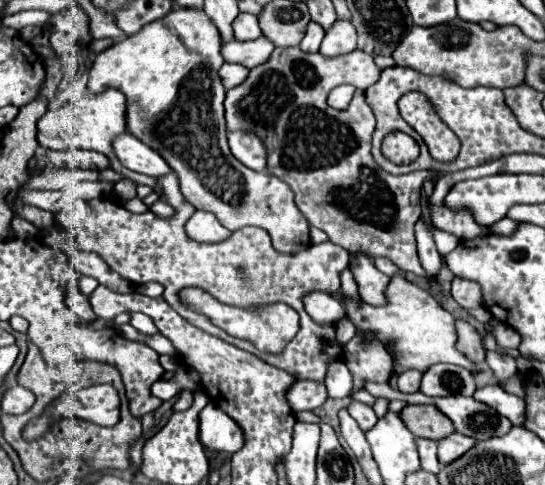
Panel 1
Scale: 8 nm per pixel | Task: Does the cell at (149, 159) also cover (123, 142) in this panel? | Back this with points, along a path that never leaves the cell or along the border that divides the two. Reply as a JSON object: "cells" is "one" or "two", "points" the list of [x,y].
{"cells":"one","points":[[136,147]]}

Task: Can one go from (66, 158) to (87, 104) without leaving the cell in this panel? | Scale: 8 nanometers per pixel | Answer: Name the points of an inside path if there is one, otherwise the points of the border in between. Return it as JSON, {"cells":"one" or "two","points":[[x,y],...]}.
{"cells":"two","points":[[46,149],[61,151],[80,148],[85,150],[101,152],[101,154],[105,154],[105,156],[107,156],[110,160],[110,167]]}

